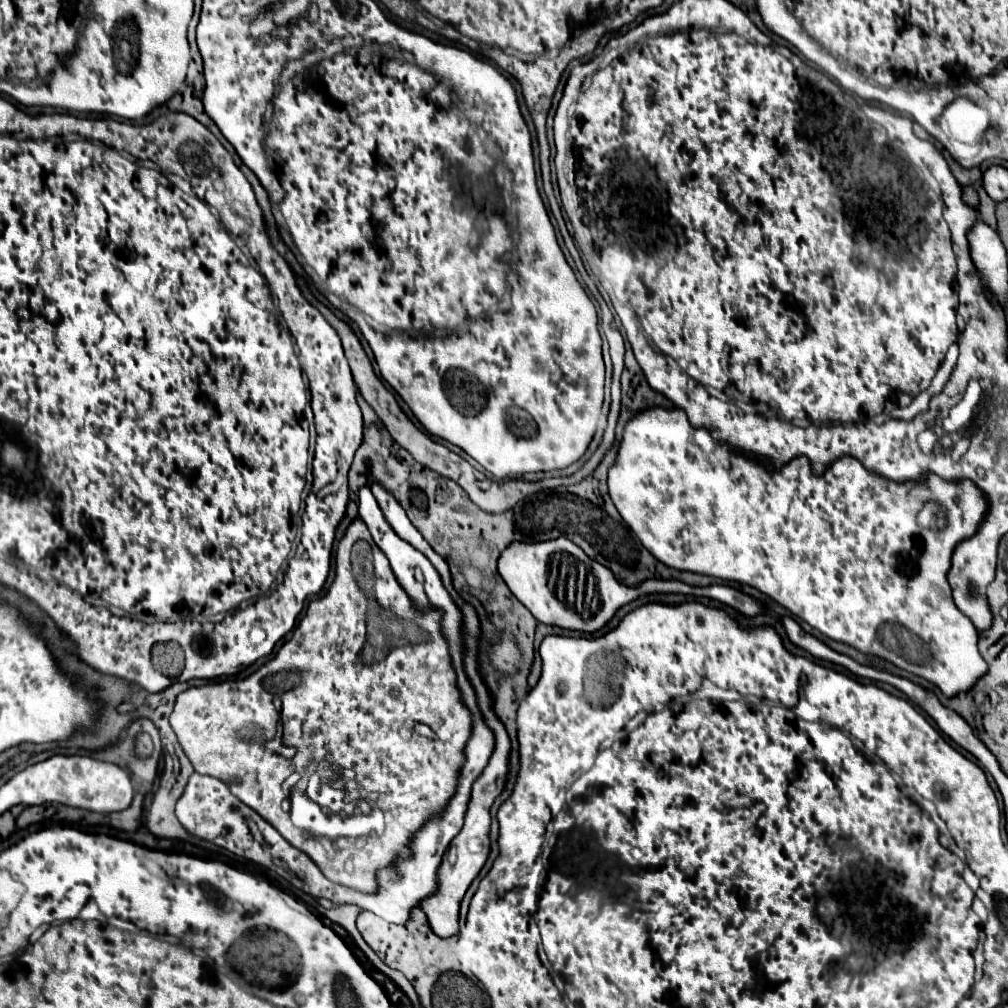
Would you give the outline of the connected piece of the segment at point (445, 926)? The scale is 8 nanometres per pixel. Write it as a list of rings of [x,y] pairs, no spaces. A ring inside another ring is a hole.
[[[493,751],[487,767],[483,769],[483,775],[479,775],[479,779],[471,787],[473,793],[471,793],[471,803],[467,807],[467,815],[465,815],[465,829],[461,829],[461,833],[451,843],[455,847],[455,851],[457,851],[457,863],[455,865],[449,865],[445,861],[443,867],[439,867],[439,871],[437,871],[439,887],[437,887],[435,895],[431,895],[431,897],[423,899],[423,903],[419,903],[419,907],[427,915],[429,927],[439,937],[451,937],[451,935],[457,935],[459,933],[459,905],[461,905],[461,899],[463,899],[465,891],[469,889],[471,881],[479,875],[479,871],[481,871],[481,867],[483,867],[483,863],[485,863],[485,859],[489,855],[489,837],[487,837],[489,825],[491,825],[489,807],[491,807],[493,799],[503,791],[505,773],[507,773],[507,765],[495,765],[495,751]],[[489,783],[497,783],[497,791],[483,793],[481,787],[483,785],[489,785]]]

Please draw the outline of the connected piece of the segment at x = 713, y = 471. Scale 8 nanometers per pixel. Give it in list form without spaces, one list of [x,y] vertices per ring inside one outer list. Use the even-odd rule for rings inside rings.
[[[651,407],[651,409],[643,409],[635,413],[633,419],[625,423],[625,431],[619,443],[615,465],[609,467],[607,485],[609,485],[609,495],[619,515],[625,519],[631,531],[635,531],[643,547],[663,565],[671,569],[679,569],[679,571],[691,571],[691,573],[717,577],[721,581],[735,581],[735,583],[745,583],[749,587],[755,587],[757,591],[765,593],[769,599],[785,607],[793,617],[799,617],[801,621],[809,623],[815,631],[823,633],[825,637],[847,643],[861,653],[877,655],[893,663],[899,669],[905,669],[917,677],[923,677],[931,681],[933,685],[937,685],[945,697],[969,691],[971,685],[975,685],[983,675],[987,675],[987,663],[977,649],[979,633],[975,625],[955,607],[953,597],[951,597],[951,587],[945,577],[949,571],[955,545],[973,537],[979,525],[983,523],[985,515],[989,513],[989,503],[987,503],[985,493],[969,479],[945,481],[937,477],[935,473],[927,473],[923,479],[915,483],[895,483],[895,481],[883,479],[881,475],[875,475],[873,471],[867,471],[863,463],[859,463],[859,459],[851,459],[851,457],[837,459],[835,463],[831,463],[831,467],[827,467],[827,471],[823,471],[823,475],[815,475],[811,471],[811,463],[807,463],[807,459],[803,457],[791,459],[791,463],[787,463],[787,467],[779,467],[779,471],[767,471],[767,467],[763,467],[763,463],[759,463],[757,459],[737,453],[727,443],[713,439],[707,427],[693,427],[687,421],[687,415],[683,409]],[[925,503],[937,503],[945,509],[945,525],[941,529],[935,529],[935,527],[925,529],[917,523],[917,513],[925,507]]]

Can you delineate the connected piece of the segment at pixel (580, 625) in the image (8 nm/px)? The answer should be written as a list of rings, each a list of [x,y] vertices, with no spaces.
[[[565,537],[543,543],[511,543],[499,557],[499,575],[503,577],[511,593],[531,611],[531,615],[539,623],[581,633],[599,631],[617,613],[619,607],[651,593],[681,593],[693,597],[709,597],[713,601],[729,605],[743,617],[753,617],[763,609],[759,601],[727,585],[691,587],[681,581],[649,579],[637,587],[625,587],[615,579],[615,575],[607,567],[589,559],[575,543]]]

